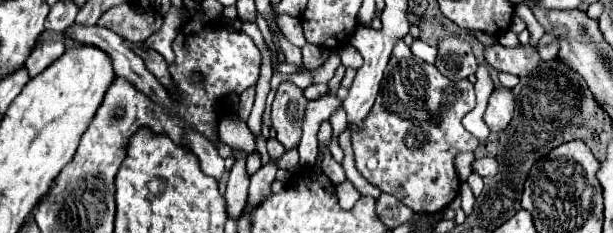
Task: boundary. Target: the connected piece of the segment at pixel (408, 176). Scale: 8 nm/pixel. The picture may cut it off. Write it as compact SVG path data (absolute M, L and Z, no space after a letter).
M400 39L392 49L380 93L370 115L360 131L352 133L352 147L356 155L356 167L362 177L384 193L394 195L398 201L408 205L412 211L438 213L446 209L458 195L458 175L454 169L454 157L460 151L474 151L478 139L468 133L462 125L462 117L476 105L474 85L468 79L452 81L442 75L434 65L412 55L410 47Z

